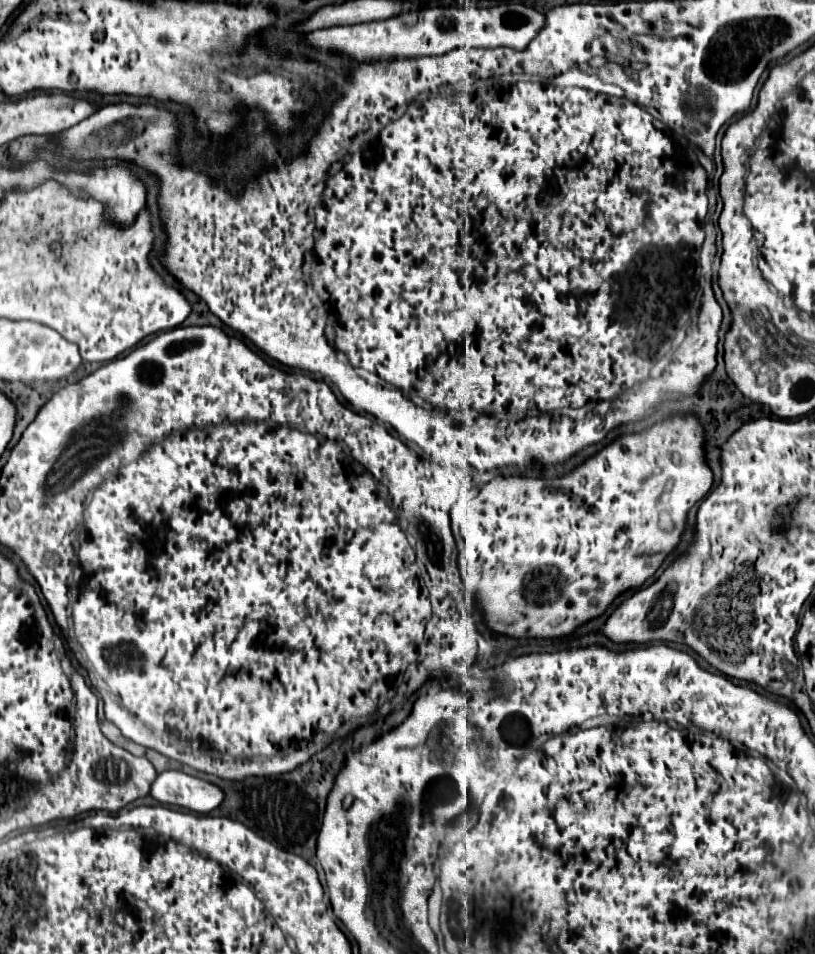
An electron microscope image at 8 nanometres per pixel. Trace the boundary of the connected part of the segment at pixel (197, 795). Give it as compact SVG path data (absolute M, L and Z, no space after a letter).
M165 771L157 775L151 785L151 795L163 805L183 807L193 813L211 813L225 799L225 793L217 785L183 771Z

